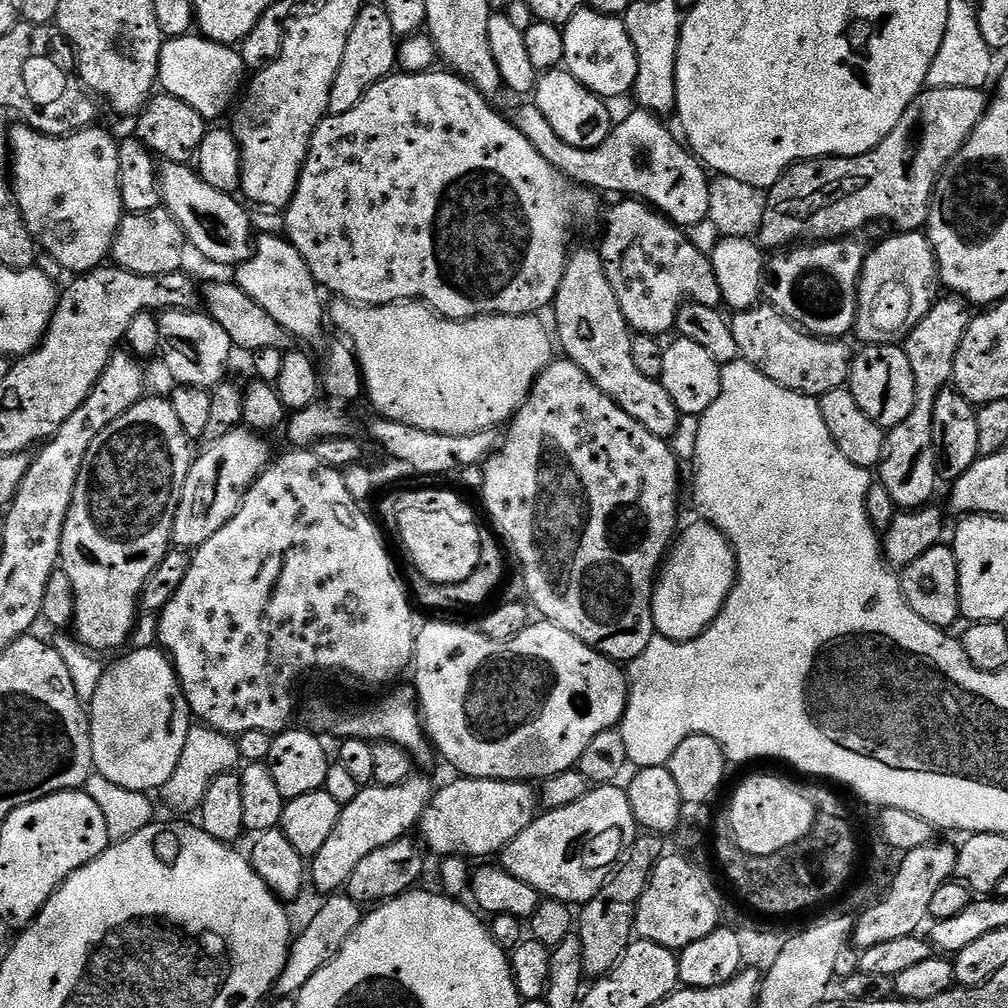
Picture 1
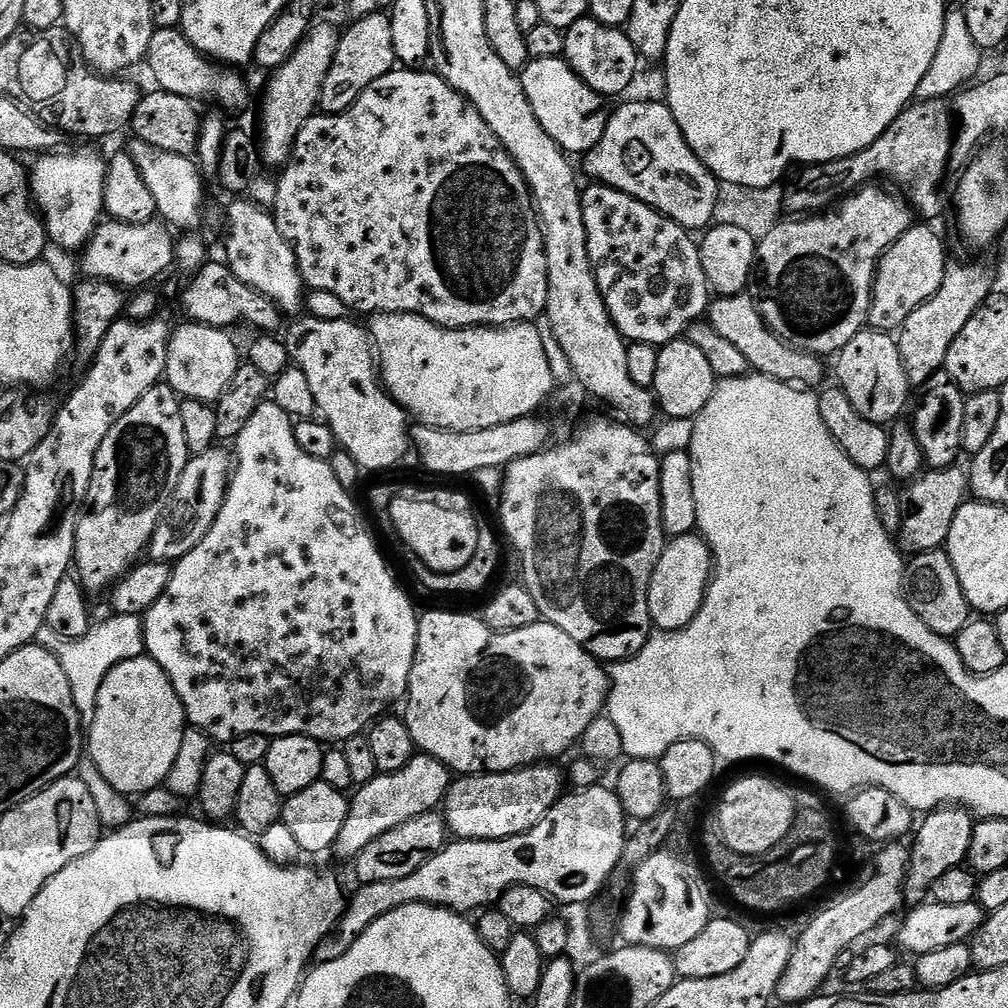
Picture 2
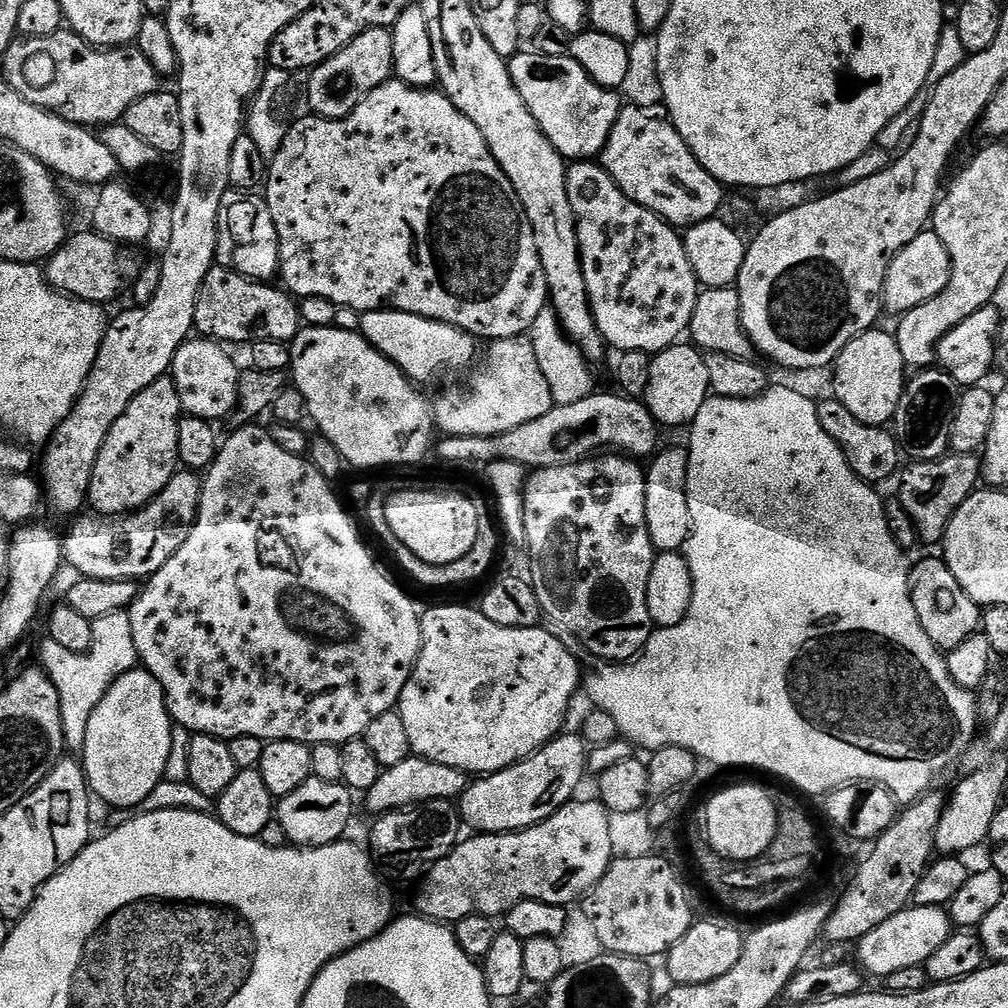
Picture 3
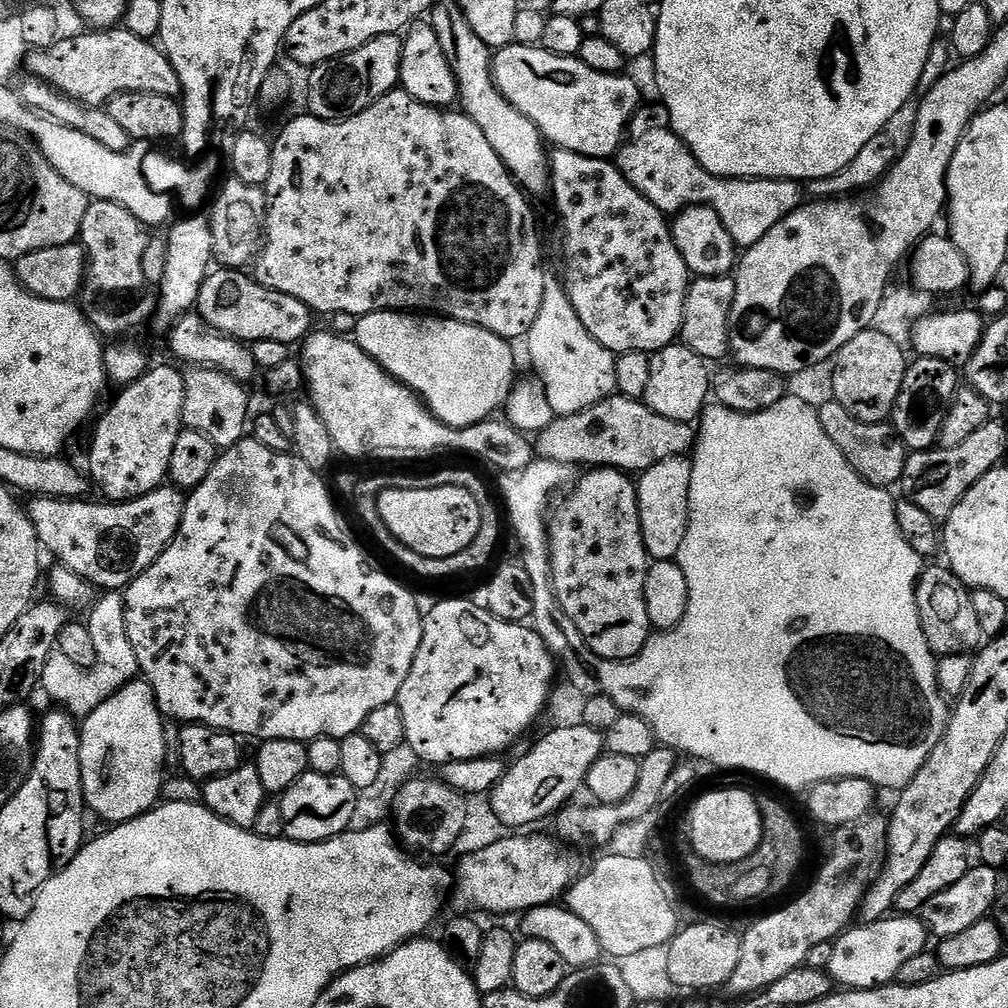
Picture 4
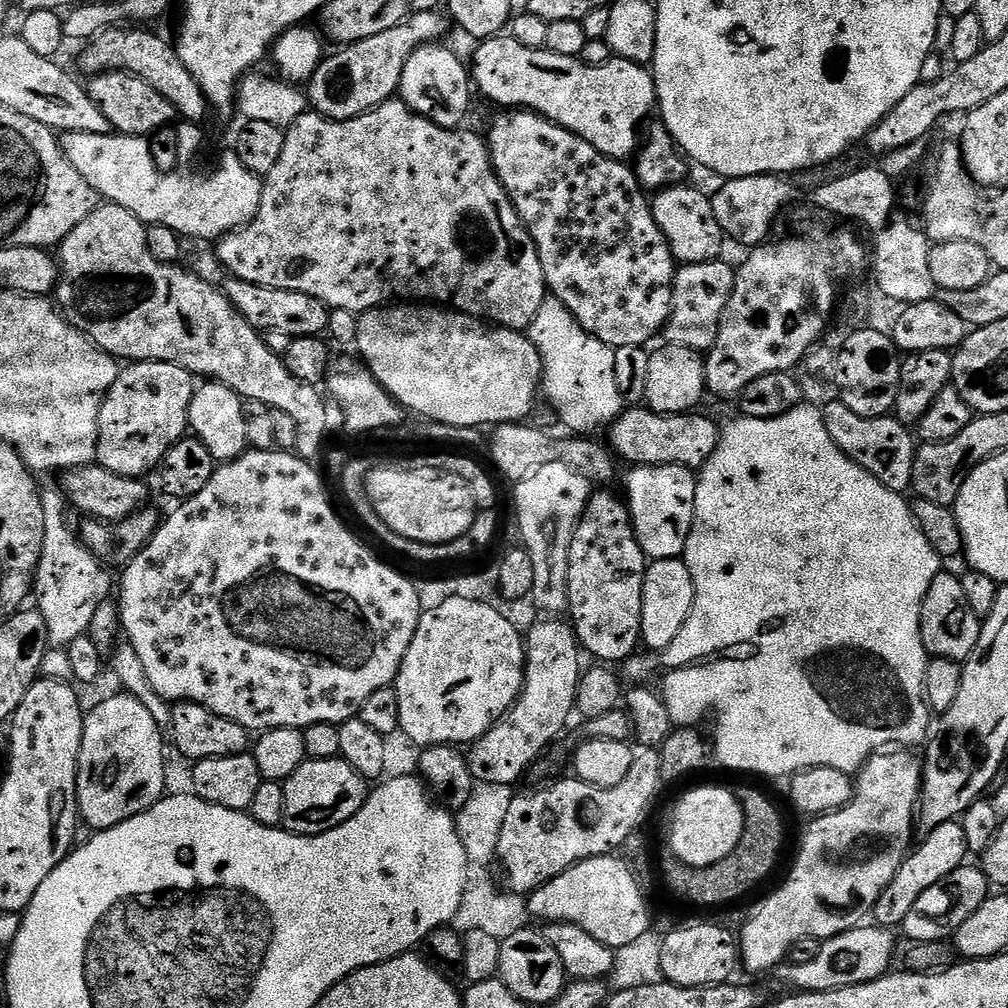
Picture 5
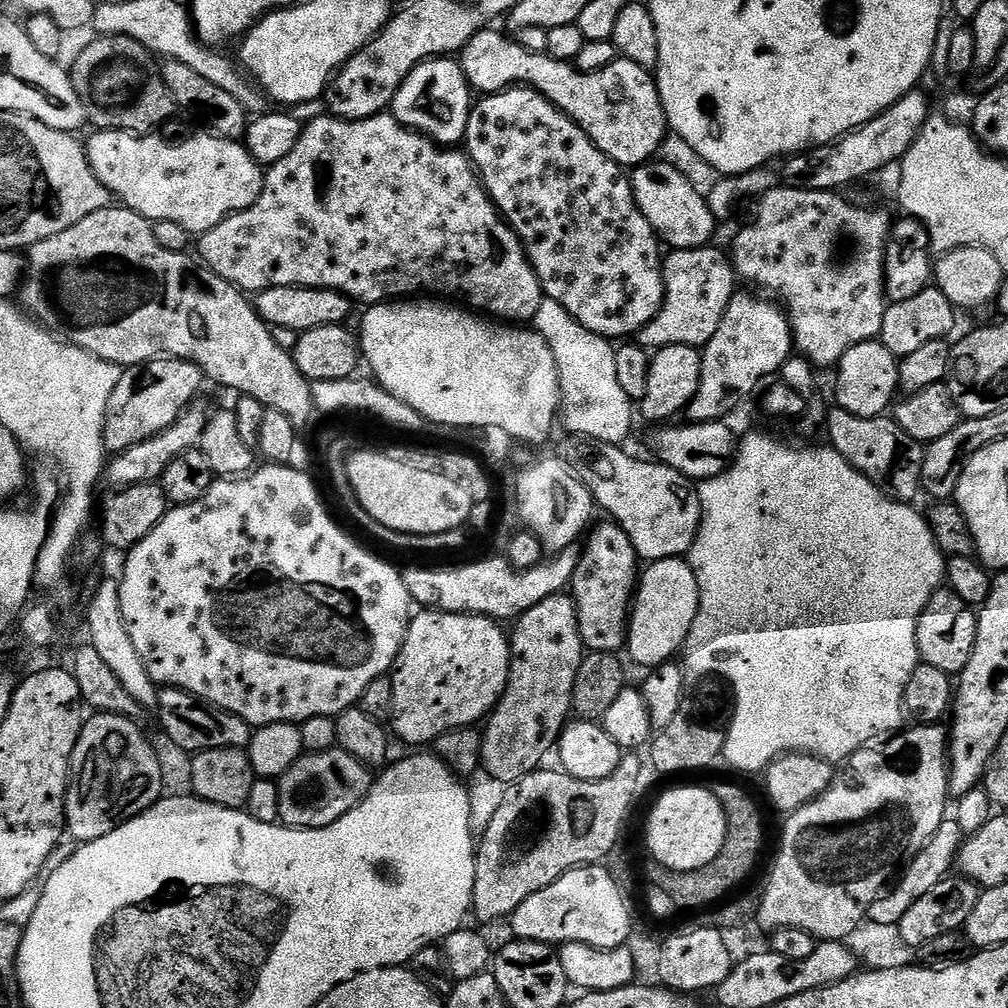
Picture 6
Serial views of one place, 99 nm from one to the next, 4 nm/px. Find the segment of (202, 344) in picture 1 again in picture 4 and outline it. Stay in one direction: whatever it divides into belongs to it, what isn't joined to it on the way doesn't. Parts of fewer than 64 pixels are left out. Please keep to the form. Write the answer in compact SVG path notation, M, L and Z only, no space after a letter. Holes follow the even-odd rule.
M196 366L193 367L192 369L189 369L185 373L185 378L184 378L184 385L186 386L186 394L184 395L184 400L183 400L183 425L185 427L190 427L194 429L198 429L198 431L205 433L207 437L209 437L219 449L225 449L225 448L232 448L234 445L238 443L238 441L245 439L245 436L247 435L248 432L248 425L250 422L250 416L248 420L248 394L244 390L245 385L241 382L238 381L231 376L226 375L225 372L221 372L220 369L213 369L207 366Z

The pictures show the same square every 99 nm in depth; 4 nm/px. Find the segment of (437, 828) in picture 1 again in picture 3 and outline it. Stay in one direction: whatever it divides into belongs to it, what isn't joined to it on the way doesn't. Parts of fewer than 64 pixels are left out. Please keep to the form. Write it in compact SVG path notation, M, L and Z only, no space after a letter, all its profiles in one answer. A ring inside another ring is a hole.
M561 734L545 748L517 764L473 779L458 798L463 823L480 834L522 832L542 823L579 793L576 791L586 777L589 751L583 735Z

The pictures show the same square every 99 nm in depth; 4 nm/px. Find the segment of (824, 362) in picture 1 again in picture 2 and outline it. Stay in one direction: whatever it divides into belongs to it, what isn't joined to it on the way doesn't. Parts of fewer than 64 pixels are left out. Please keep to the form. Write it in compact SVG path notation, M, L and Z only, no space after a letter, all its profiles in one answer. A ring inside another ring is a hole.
M748 294L713 299L706 313L706 320L722 338L726 338L726 342L736 346L739 353L746 357L749 369L753 373L796 386L816 386L812 384L825 383L824 368L820 365L823 364L821 357L811 356L808 352L799 352L797 348L790 347L773 332L768 331L764 320L760 317L759 307Z

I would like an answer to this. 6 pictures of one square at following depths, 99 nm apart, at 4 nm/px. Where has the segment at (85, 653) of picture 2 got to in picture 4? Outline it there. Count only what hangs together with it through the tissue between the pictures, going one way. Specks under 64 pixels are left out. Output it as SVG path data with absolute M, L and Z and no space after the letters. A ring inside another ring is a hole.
M116 590L103 593L103 596L90 614L90 624L96 629L101 638L100 656L94 666L84 668L75 665L66 654L54 650L48 656L46 666L41 676L41 687L63 709L72 716L83 718L89 716L102 702L114 695L122 686L137 679L139 668L137 655L134 654L133 644L127 630L127 612L125 610L124 595Z

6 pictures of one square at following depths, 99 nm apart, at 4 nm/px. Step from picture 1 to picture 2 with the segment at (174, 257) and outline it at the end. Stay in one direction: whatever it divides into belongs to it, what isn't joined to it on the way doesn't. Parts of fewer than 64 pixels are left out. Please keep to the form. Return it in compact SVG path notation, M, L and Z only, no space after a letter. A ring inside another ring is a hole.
M108 218L97 224L79 253L80 268L89 280L104 280L121 290L140 290L152 286L168 267L173 267L175 250L173 229L159 219L129 222Z

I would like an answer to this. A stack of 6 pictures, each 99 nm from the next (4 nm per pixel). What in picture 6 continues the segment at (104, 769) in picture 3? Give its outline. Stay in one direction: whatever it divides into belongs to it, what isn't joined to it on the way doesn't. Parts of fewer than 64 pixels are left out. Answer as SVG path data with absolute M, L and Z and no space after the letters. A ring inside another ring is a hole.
M97 712L83 721L80 737L74 746L72 769L68 775L68 793L64 803L64 823L71 839L80 844L89 844L98 838L106 838L127 820L133 820L161 799L164 788L164 772L160 760L152 749L150 741L144 737L135 719L115 716L109 712Z

